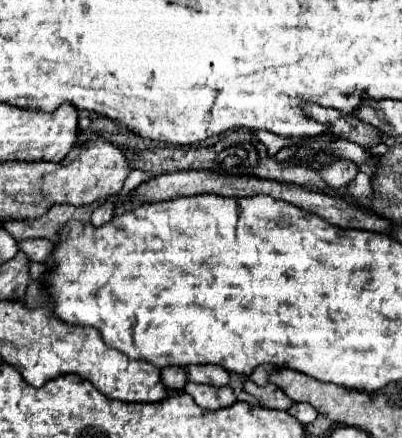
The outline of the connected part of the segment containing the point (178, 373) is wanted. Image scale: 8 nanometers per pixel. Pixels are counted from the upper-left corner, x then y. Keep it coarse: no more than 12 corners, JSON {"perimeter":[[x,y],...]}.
{"perimeter":[[179,366],[163,368],[161,376],[169,390],[183,390],[187,372]]}

